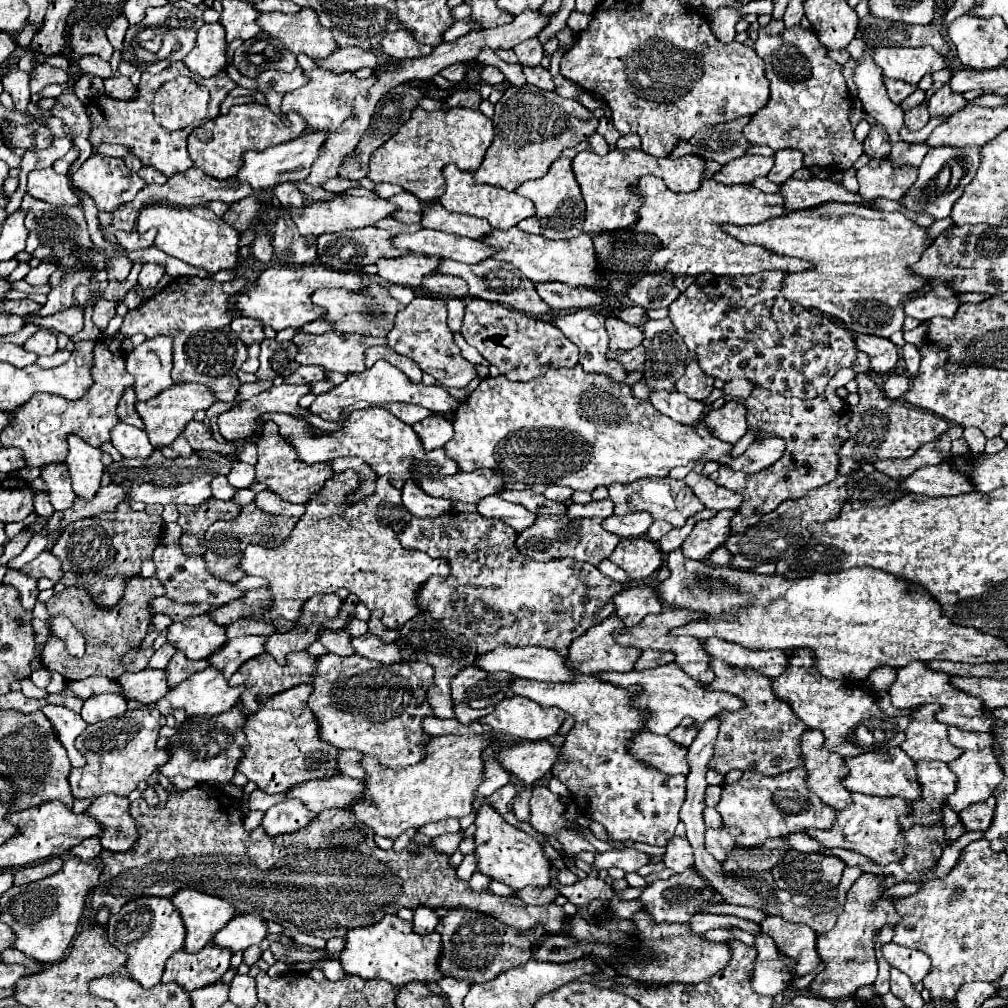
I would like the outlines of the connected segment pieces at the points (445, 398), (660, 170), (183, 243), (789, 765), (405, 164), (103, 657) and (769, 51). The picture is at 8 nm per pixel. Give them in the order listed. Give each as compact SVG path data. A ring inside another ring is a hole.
M377 361L373 367L361 371L361 373L349 373L347 379L341 385L335 385L331 391L317 395L317 399L311 403L309 411L327 419L327 421L337 421L341 411L357 401L367 401L371 405L379 405L379 403L391 403L391 401L399 401L399 403L417 403L421 407L427 407L429 411L435 413L449 413L453 409L457 409L457 399L453 399L443 387L433 385L427 387L423 383L415 385L411 383L395 365L387 363L387 361Z
M613 149L605 157L599 157L591 151L581 151L573 159L573 173L581 187L583 199L587 203L587 215L585 215L585 233L599 233L599 231L611 231L611 229L627 229L637 219L637 207L641 201L637 195L629 193L627 187L637 183L639 177L653 175L665 181L665 185L671 191L686 192L697 191L701 179L703 179L703 159L697 155L683 155L679 159L669 157L655 157L641 149Z
M155 203L141 211L137 227L141 233L145 233L149 227L155 227L155 247L159 247L171 257L185 261L187 265L205 269L207 273L217 273L223 269L229 271L237 265L239 233L233 231L229 223L219 219L209 207L165 207Z
M721 659L711 661L711 671L715 673L715 679L703 687L711 691L733 693L745 703L745 707L741 707L739 711L723 711L715 715L721 721L721 727L715 743L715 755L709 767L717 769L723 775L733 769L757 771L763 775L779 775L799 767L801 751L797 751L797 747L801 733L807 727L801 725L793 711L789 711L789 705L785 701L777 699L771 693L771 679L765 675L761 677L755 671L733 671L733 667L725 667Z
M453 107L433 113L413 109L411 119L371 155L367 177L375 183L397 183L417 199L433 201L445 193L443 167L455 163L459 169L475 171L481 165L491 141L493 123L477 109Z
M137 575L137 579L129 579L129 587L125 587L125 595L123 595L121 603L117 607L113 607L113 609L97 607L93 603L93 599L89 599L89 595L85 595L83 587L69 587L69 589L63 589L59 595L53 595L45 603L49 615L57 615L57 613L65 615L77 627L77 631L81 631L81 635L87 641L87 647L85 647L85 655L75 663L75 657L69 655L65 643L59 641L57 637L51 637L51 641L45 643L43 653L41 653L41 661L43 661L45 669L59 671L65 679L71 679L71 681L85 679L85 677L91 677L91 675L105 675L109 679L117 679L125 671L141 671L141 669L145 669L147 663L149 663L149 657L153 655L153 649L141 651L137 655L137 659L127 667L123 667L119 663L119 659L129 649L139 647L141 641L145 639L147 625L149 625L149 619L151 619L149 601L153 597L159 597L159 595L165 595L165 589L161 587L161 583L157 583L155 577L143 579L139 575Z
M771 21L767 27L759 27L755 51L765 61L765 75L771 79L771 97L743 127L745 139L751 145L777 145L771 147L775 151L799 149L805 167L817 165L829 171L851 169L863 155L863 145L855 139L849 121L851 97L841 73L843 67L827 57L827 49L819 43L817 35L801 25L785 29L781 21Z

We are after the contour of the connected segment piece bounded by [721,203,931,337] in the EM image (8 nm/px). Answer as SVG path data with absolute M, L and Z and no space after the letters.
M823 203L809 209L789 211L781 217L773 217L757 225L737 227L725 223L721 225L721 229L739 239L741 243L761 245L779 255L791 255L809 261L813 269L801 273L785 273L781 281L781 293L791 303L797 303L807 309L815 307L831 317L841 319L847 329L855 331L857 335L869 333L879 337L891 337L895 331L901 331L905 321L905 315L901 313L901 301L905 301L905 295L909 295L909 291L917 291L921 283L927 283L927 279L915 277L909 271L909 265L919 261L921 253L931 245L931 241L927 239L925 227L919 227L903 213L883 213L857 203Z

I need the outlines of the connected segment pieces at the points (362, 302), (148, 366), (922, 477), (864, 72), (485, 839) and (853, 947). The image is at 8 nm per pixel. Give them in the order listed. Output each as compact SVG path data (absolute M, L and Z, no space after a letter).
M377 281L365 283L361 291L345 291L345 289L319 289L311 295L311 303L325 309L321 315L323 321L329 321L333 325L333 331L341 333L359 333L359 335L371 335L371 337L385 337L389 329L393 327L395 315L405 305L391 297L391 293L379 285Z
M153 337L127 355L127 371L135 377L139 401L153 399L173 385L171 379L171 339Z
M931 465L921 467L899 483L899 489L905 493L921 493L929 497L947 497L973 491L973 485L965 475L953 471L949 465Z
M867 49L865 55L859 59L859 67L855 69L853 81L859 89L859 99L863 101L867 115L877 119L877 123L889 135L889 145L895 145L901 141L899 131L903 127L903 111L887 97L883 77L877 67L873 67L873 59L869 59L869 55L871 49Z
M477 795L473 801L475 811L475 857L477 857L477 871L497 879L513 889L523 889L527 885L545 887L551 881L549 861L541 851L541 845L535 837L519 831L517 827L509 825L491 805L485 803L485 797Z
M865 873L861 875L847 893L845 911L839 915L835 927L823 935L817 935L817 953L825 969L811 981L809 991L815 997L837 1001L851 997L859 987L869 985L877 977L877 959L871 937L883 923L899 923L899 915L893 911L893 899L881 897L881 879L877 875Z

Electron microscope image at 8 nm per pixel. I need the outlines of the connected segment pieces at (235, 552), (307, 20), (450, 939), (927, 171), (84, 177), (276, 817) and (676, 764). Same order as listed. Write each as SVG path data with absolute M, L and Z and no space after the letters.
M253 503L245 505L241 509L239 517L233 519L233 521L215 521L205 534L206 546L209 548L203 555L203 561L207 565L207 571L217 579L235 583L237 577L239 579L243 577L241 571L237 571L237 563L239 563L245 547L249 543L265 543L265 547L279 545L281 539L285 539L289 535L295 521L297 521L295 517L281 517L281 515L271 515L271 513L257 511L257 507L253 507Z
M301 9L293 15L279 11L261 13L257 17L257 25L293 55L305 53L311 59L325 59L337 47L331 31L319 23L313 9Z
M449 909L445 917L439 919L439 925L435 931L441 935L443 951L439 957L439 971L447 977L465 979L471 983L485 983L489 979L495 979L501 971L519 967L521 963L527 963L533 955L533 947L541 941L545 935L545 929L541 925L521 931L515 927L507 927L495 917L489 917L481 911L471 909Z
M953 147L929 149L929 153L925 155L923 163L917 169L917 181L899 199L899 205L913 213L925 213L933 219L945 219L951 215L951 207L961 197L965 185L971 183L977 167L979 167L979 147L969 151L955 151Z
M93 153L75 173L73 173L73 185L83 189L85 193L89 193L95 201L95 205L99 209L105 211L113 211L115 207L119 207L121 203L127 203L131 199L135 199L135 195L145 187L145 181L133 173L123 159L115 159L115 157L107 157L101 153Z
M285 799L265 811L261 827L267 835L277 837L303 829L313 817L315 813L309 811L299 799Z
M639 731L629 739L627 751L635 759L643 761L647 767L653 767L665 775L687 775L689 771L685 761L687 747L673 743L669 737L663 735Z

